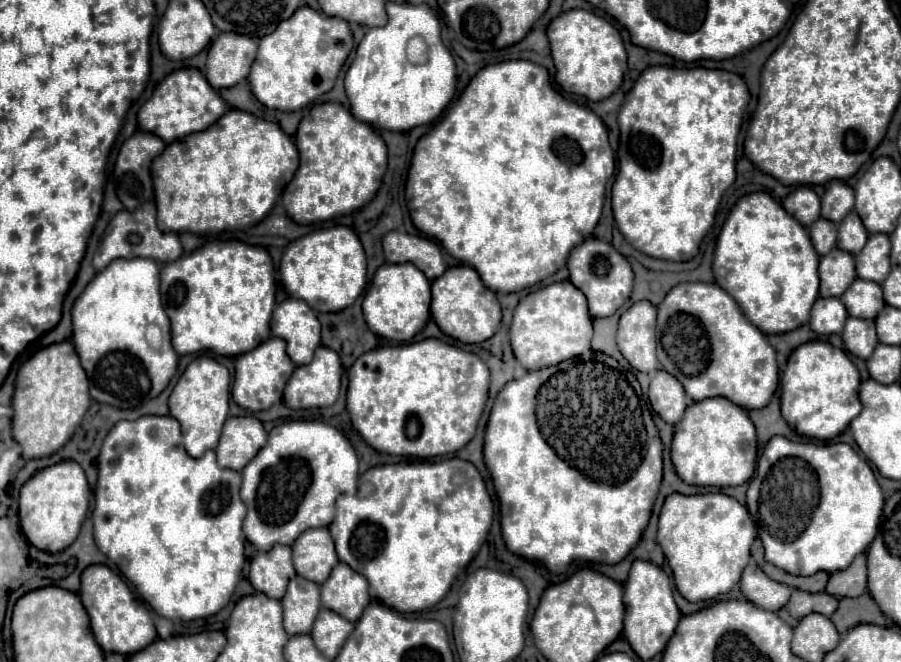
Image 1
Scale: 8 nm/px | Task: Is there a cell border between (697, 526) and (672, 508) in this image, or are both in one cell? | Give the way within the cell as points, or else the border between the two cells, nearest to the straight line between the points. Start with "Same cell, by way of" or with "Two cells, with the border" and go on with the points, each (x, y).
Same cell, by way of (691, 506)

